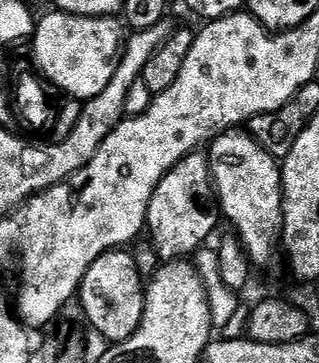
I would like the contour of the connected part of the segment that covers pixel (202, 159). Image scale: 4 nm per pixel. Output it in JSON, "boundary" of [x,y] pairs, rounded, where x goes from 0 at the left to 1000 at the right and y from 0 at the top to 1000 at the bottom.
{"boundary":[[[636,419],[599,421],[514,485],[508,504],[483,526],[483,537],[464,562],[461,650],[476,650],[473,683],[486,689],[498,716],[524,725],[599,711],[599,697],[661,647],[677,631],[677,598],[683,609],[683,556],[671,540],[665,504],[665,468],[652,460],[652,435]]]}

